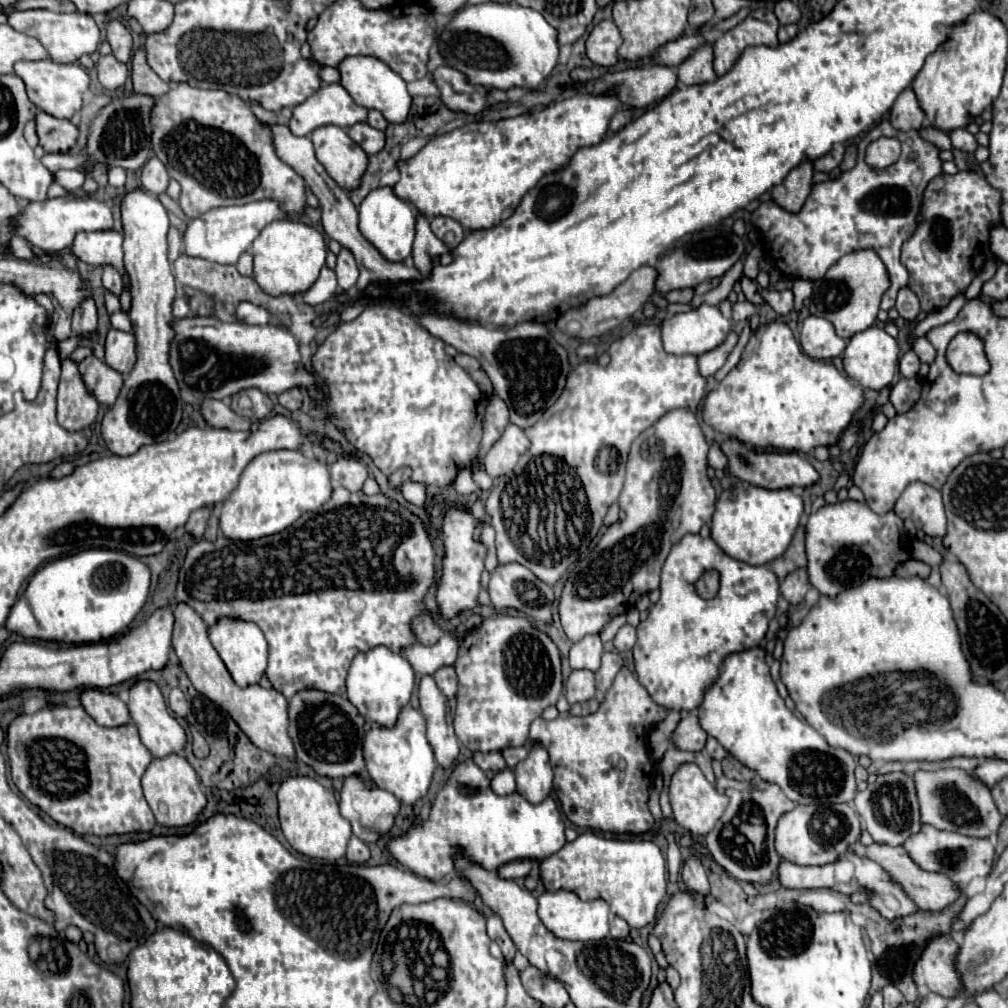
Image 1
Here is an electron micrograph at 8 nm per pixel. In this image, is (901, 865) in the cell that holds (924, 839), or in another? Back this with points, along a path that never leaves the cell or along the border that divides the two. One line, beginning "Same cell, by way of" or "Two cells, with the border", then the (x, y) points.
Two cells, with the border (902, 846), (909, 855), (909, 858), (921, 870), (938, 872), (938, 875), (945, 875), (950, 879), (950, 883), (953, 883), (955, 888), (961, 890)

